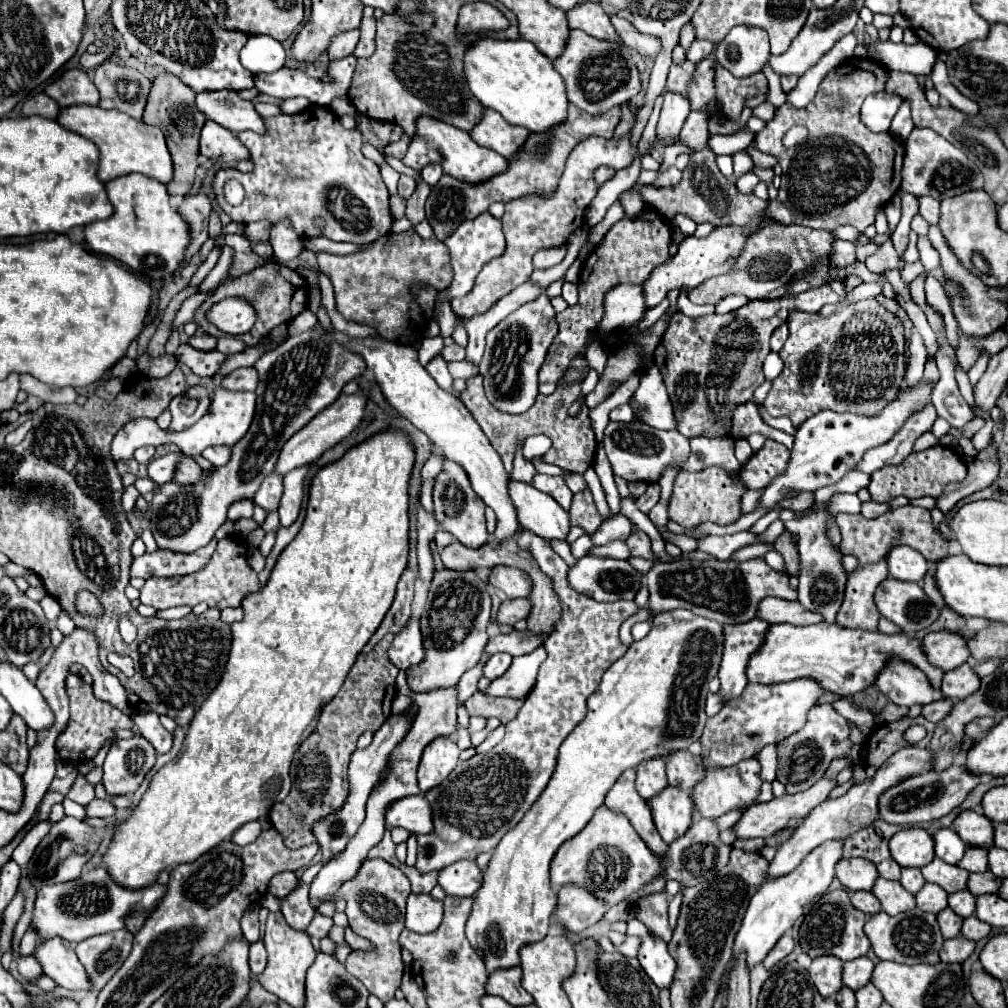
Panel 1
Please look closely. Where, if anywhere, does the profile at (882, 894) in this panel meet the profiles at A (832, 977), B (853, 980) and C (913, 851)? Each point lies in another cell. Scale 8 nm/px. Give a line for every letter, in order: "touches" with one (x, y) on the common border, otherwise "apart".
A: apart
B: apart
C: apart

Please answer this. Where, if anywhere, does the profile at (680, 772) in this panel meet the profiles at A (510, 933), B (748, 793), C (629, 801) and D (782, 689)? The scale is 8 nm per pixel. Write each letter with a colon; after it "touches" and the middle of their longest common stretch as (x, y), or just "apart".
A: touches (674, 751)
B: touches (698, 783)
C: apart
D: touches (703, 763)

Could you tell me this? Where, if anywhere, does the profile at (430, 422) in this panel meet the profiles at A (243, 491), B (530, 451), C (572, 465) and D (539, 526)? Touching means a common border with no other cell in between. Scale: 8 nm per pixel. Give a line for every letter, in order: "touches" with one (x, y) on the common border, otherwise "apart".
A: touches (356, 353)
B: apart
C: touches (485, 435)
D: touches (513, 504)

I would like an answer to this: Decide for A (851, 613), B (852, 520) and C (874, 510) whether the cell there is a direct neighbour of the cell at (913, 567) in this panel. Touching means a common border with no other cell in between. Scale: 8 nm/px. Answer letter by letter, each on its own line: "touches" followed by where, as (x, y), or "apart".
A: touches (887, 566)
B: touches (912, 548)
C: apart

